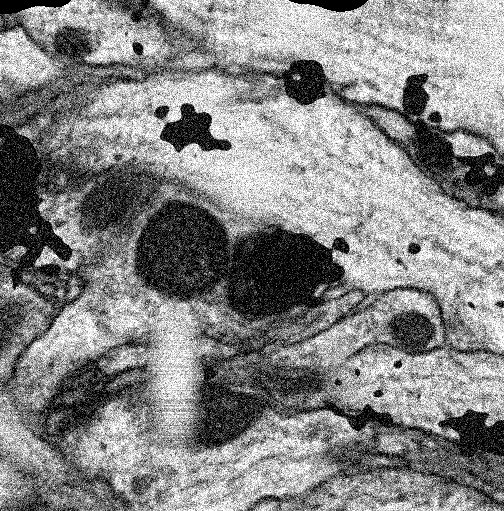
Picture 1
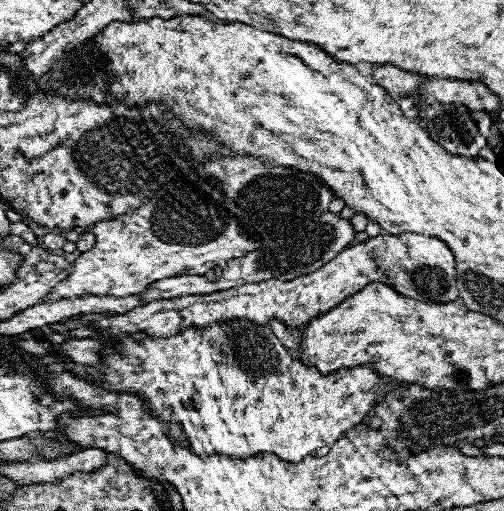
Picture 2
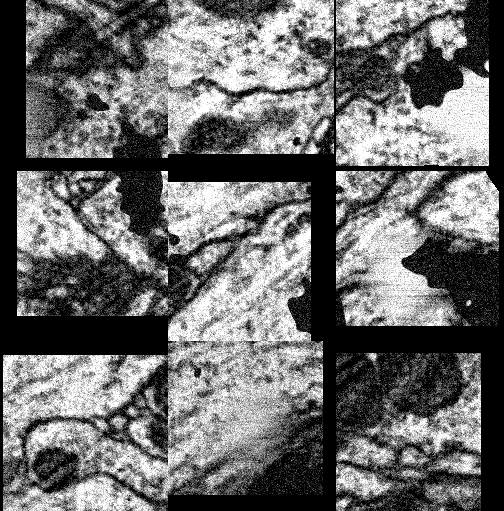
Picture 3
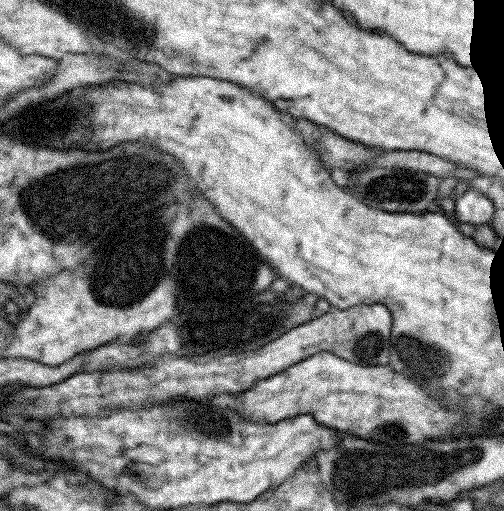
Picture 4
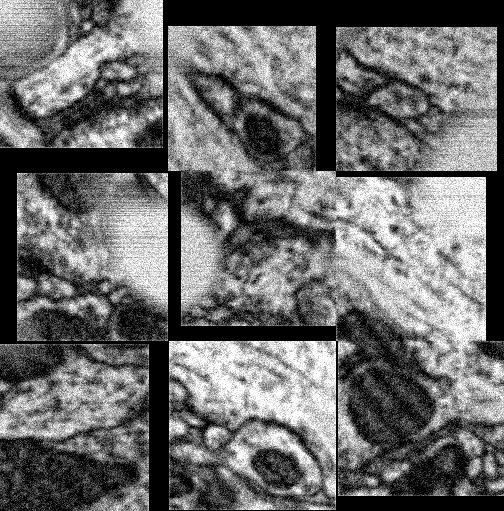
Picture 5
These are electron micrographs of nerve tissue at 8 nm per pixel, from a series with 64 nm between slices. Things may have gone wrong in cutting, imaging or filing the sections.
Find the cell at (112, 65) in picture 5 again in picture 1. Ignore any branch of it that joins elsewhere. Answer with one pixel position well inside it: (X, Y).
(123, 358)

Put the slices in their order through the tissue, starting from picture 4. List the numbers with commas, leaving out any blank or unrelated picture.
4, 2, 3, 1, 5

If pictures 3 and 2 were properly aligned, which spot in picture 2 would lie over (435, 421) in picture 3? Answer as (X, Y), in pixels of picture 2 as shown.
(185, 253)

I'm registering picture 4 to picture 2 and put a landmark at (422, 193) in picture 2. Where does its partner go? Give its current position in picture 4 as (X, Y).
(366, 261)

